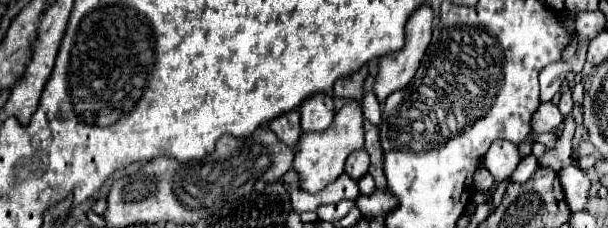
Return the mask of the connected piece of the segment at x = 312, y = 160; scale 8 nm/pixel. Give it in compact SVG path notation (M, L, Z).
M358 101L346 103L336 113L336 123L326 133L302 133L294 157L294 169L300 173L300 189L308 193L322 191L330 181L344 173L344 161L350 153L364 149L364 115Z

